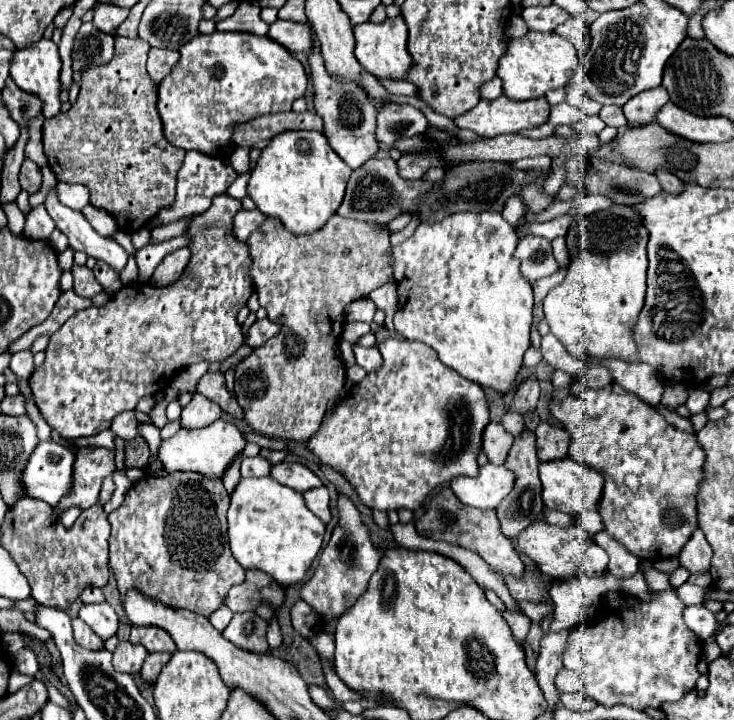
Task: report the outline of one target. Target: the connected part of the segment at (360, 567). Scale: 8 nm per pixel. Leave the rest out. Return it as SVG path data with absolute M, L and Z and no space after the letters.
M339 493L337 523L333 527L327 547L321 553L321 559L313 577L301 589L301 599L305 599L305 603L309 603L319 613L323 623L329 621L331 617L339 617L339 613L345 613L345 609L349 609L363 593L365 585L369 583L369 577L375 573L379 565L379 559L381 559L381 553L373 545L369 537L369 527L361 521L359 509L347 495Z

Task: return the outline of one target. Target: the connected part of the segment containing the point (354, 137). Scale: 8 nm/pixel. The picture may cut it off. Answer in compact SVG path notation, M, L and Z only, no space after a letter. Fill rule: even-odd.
M313 37L313 41L315 41L315 47L313 47L313 53L309 57L309 67L311 67L313 87L315 87L315 111L325 121L323 133L327 135L329 145L337 151L337 155L351 169L359 169L369 159L373 159L377 155L377 151L379 151L379 141L377 141L377 135L375 135L377 113L371 107L371 103L367 103L367 97L363 95L361 89L357 89L355 85L337 83L333 77L327 75L325 65L321 61L321 55L317 53L317 39Z

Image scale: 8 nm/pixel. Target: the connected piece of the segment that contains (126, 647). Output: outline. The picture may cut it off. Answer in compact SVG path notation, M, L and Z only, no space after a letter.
M119 641L117 649L113 651L113 667L121 673L135 675L141 671L141 665L147 657L147 649L143 645L135 645L129 641Z

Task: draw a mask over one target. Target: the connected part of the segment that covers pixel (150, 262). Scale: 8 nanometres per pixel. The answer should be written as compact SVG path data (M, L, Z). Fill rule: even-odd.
M173 237L169 241L157 243L157 245L147 245L143 249L135 251L135 259L139 265L139 279L141 281L149 281L151 273L155 271L155 267L161 263L161 259L173 251L177 251L179 247L185 247L189 243L189 239L183 237Z

